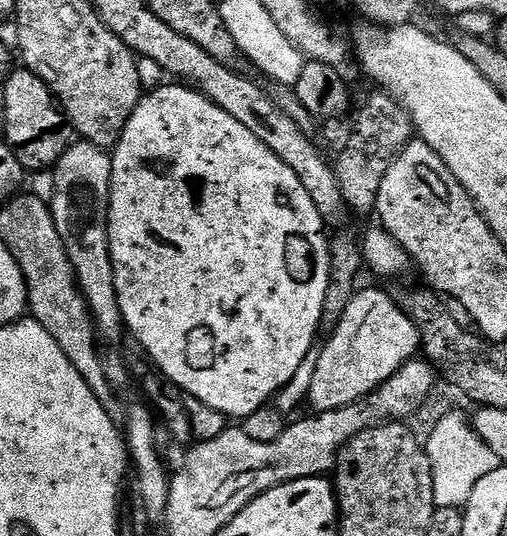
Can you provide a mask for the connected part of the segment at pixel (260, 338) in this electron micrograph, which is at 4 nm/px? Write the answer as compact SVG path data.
M177 82L169 83L173 84L167 85L166 88L155 89L150 96L149 93L142 95L141 101L131 114L131 118L119 138L119 142L111 152L113 169L111 170L111 194L109 195L109 253L111 254L113 273L115 274L117 301L121 311L121 319L128 335L130 332L141 343L142 350L157 363L154 364L156 371L171 382L175 382L175 386L180 388L184 395L199 398L199 402L207 402L207 406L219 410L226 418L233 419L234 416L234 421L240 422L244 420L247 414L255 414L255 410L266 407L280 392L281 388L287 386L287 382L291 382L291 378L295 378L295 370L299 370L299 366L303 366L303 358L307 358L307 354L314 351L313 339L317 336L317 326L321 326L323 322L321 314L323 312L323 302L327 298L327 286L329 285L330 237L325 236L327 221L319 214L315 202L311 202L311 194L307 194L307 186L303 186L303 182L299 182L295 170L291 170L291 166L287 166L287 162L283 162L275 153L267 150L267 146L263 146L263 142L259 142L259 138L255 138L255 134L251 134L251 130L247 130L247 126L243 126L243 122L231 118L231 114L227 114L227 110L223 110L215 102L211 102L208 96L194 90L192 87L182 86Z

